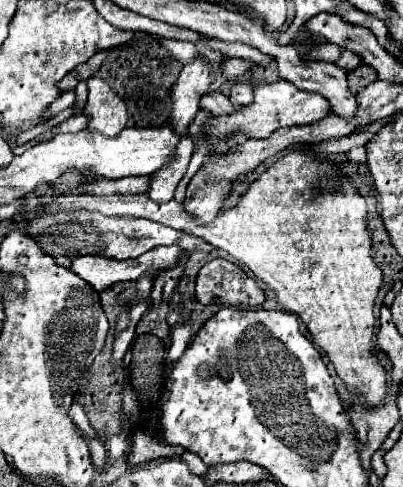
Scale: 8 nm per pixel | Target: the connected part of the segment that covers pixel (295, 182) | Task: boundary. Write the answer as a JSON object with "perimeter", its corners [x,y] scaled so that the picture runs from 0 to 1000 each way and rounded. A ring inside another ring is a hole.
{"perimeter":[[[722,312],[722,316],[702,320],[697,329],[687,329],[663,353],[653,353],[613,386],[613,394],[598,402],[598,411],[583,423],[558,427],[524,460],[489,460],[479,452],[479,444],[469,435],[459,435],[454,419],[444,419],[434,411],[424,411],[414,419],[390,419],[390,415],[375,415],[360,398],[355,402],[161,398],[161,390],[176,390],[196,378],[206,378],[206,370],[196,370],[196,361],[186,361],[181,353],[161,357],[161,366],[141,382],[132,382],[132,390],[141,390],[151,398],[117,427],[117,435],[141,439],[141,435],[191,435],[196,431],[196,435],[251,435],[261,444],[365,448],[365,452],[424,464],[434,472],[494,485],[494,489],[514,493],[519,501],[568,517],[573,526],[598,534],[633,563],[638,575],[672,587],[672,595],[687,604],[687,620],[707,637],[737,645],[757,661],[757,669],[777,694],[777,706],[787,706],[792,715],[801,715],[811,723],[816,739],[826,743],[826,752],[836,760],[836,772],[861,789],[861,797],[876,809],[891,809],[911,834],[940,834],[950,825],[955,805],[960,805],[960,784],[955,784],[960,764],[950,760],[950,752],[935,739],[935,727],[926,719],[926,686],[931,686],[926,624],[931,624],[935,600],[945,591],[950,567],[921,530],[921,489],[916,489],[916,468],[911,468],[911,452],[906,452],[911,415],[896,398],[881,394],[881,386],[871,382],[871,366],[841,361],[841,349],[831,341],[777,329],[767,316],[752,316],[752,312]],[[806,370],[846,374],[846,382],[831,386],[831,394],[816,394],[801,386]],[[841,427],[856,431],[856,439],[846,435],[846,444],[831,444],[831,435]]]}

